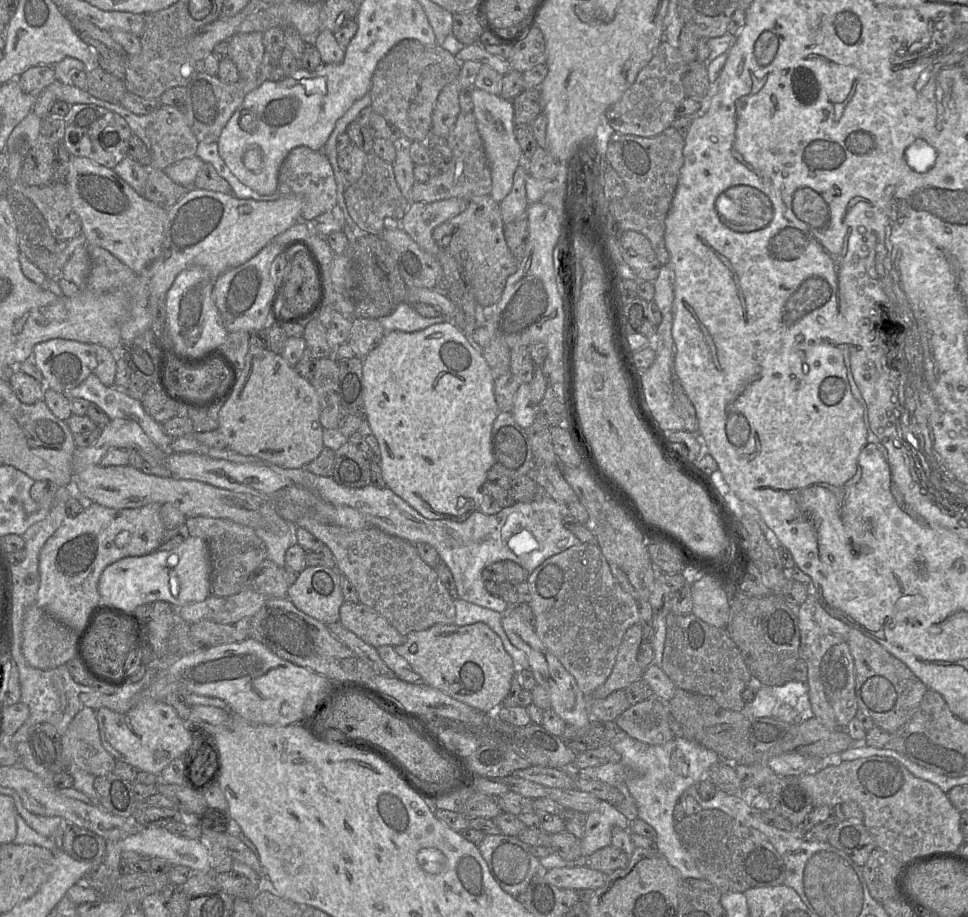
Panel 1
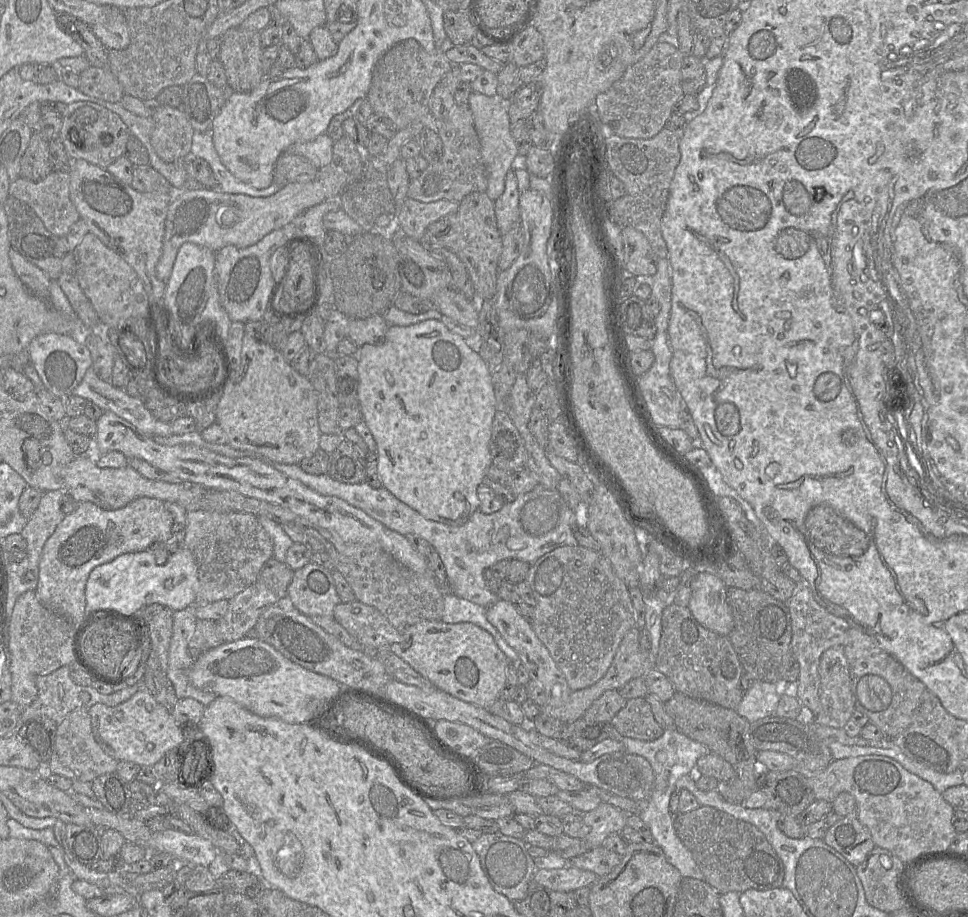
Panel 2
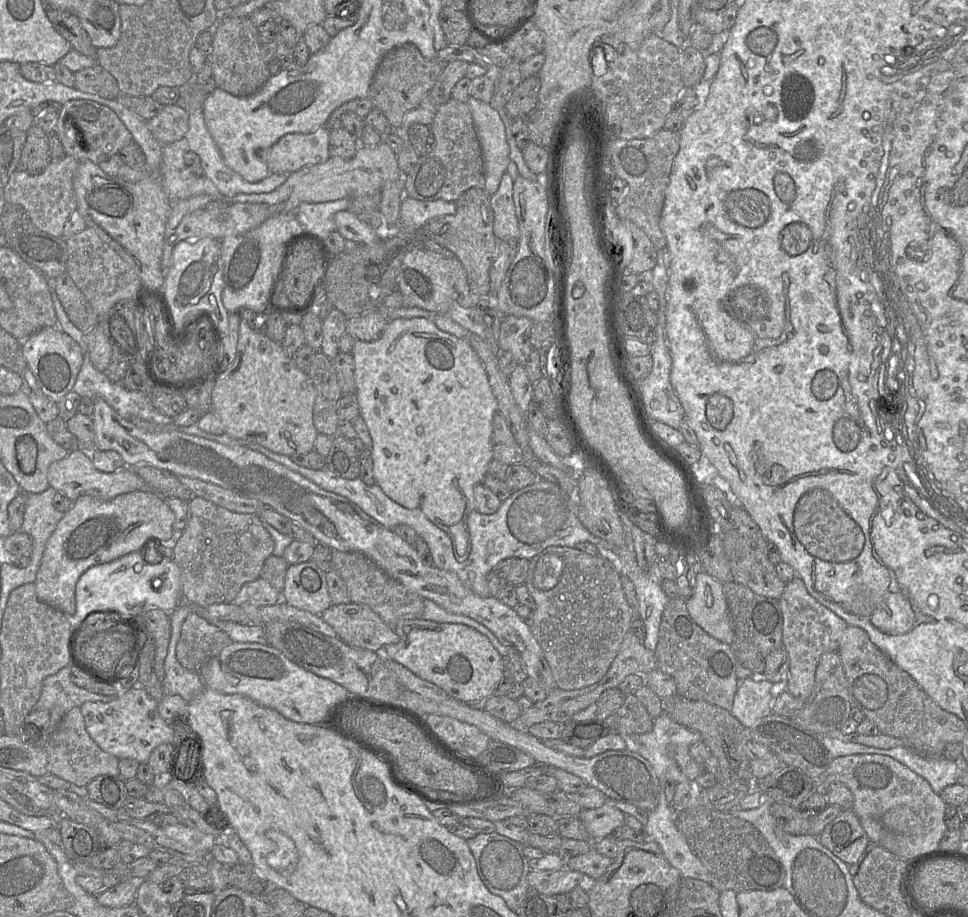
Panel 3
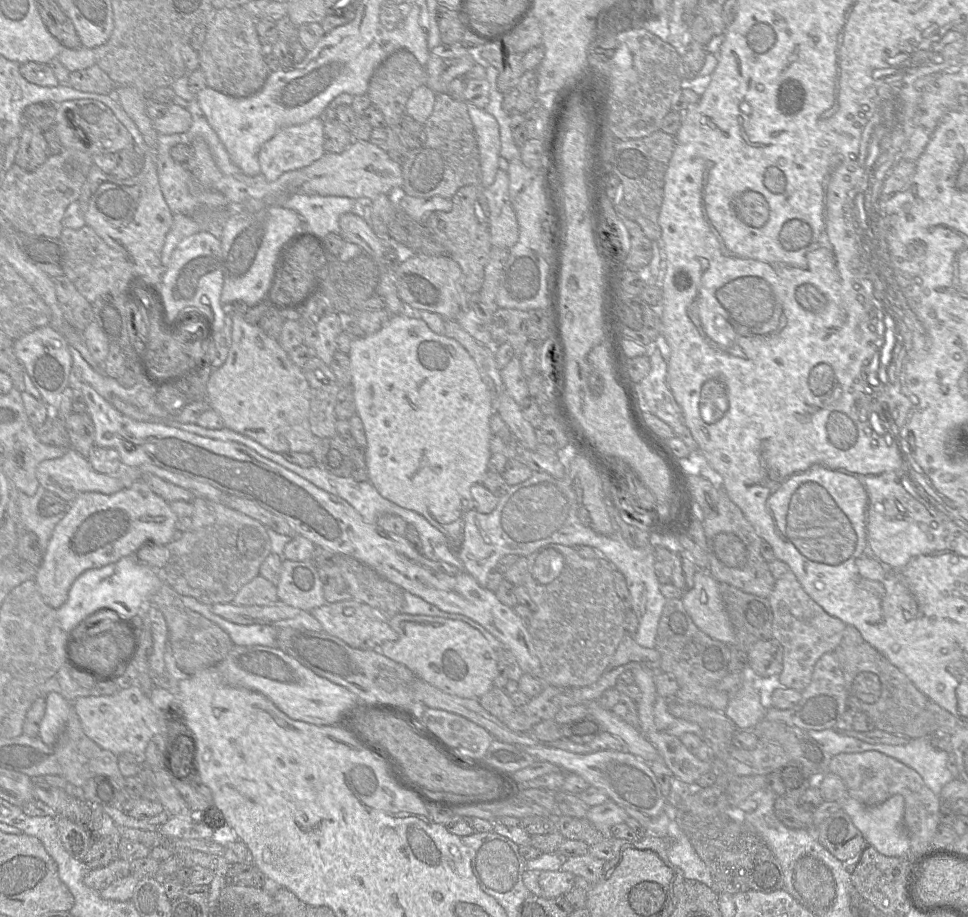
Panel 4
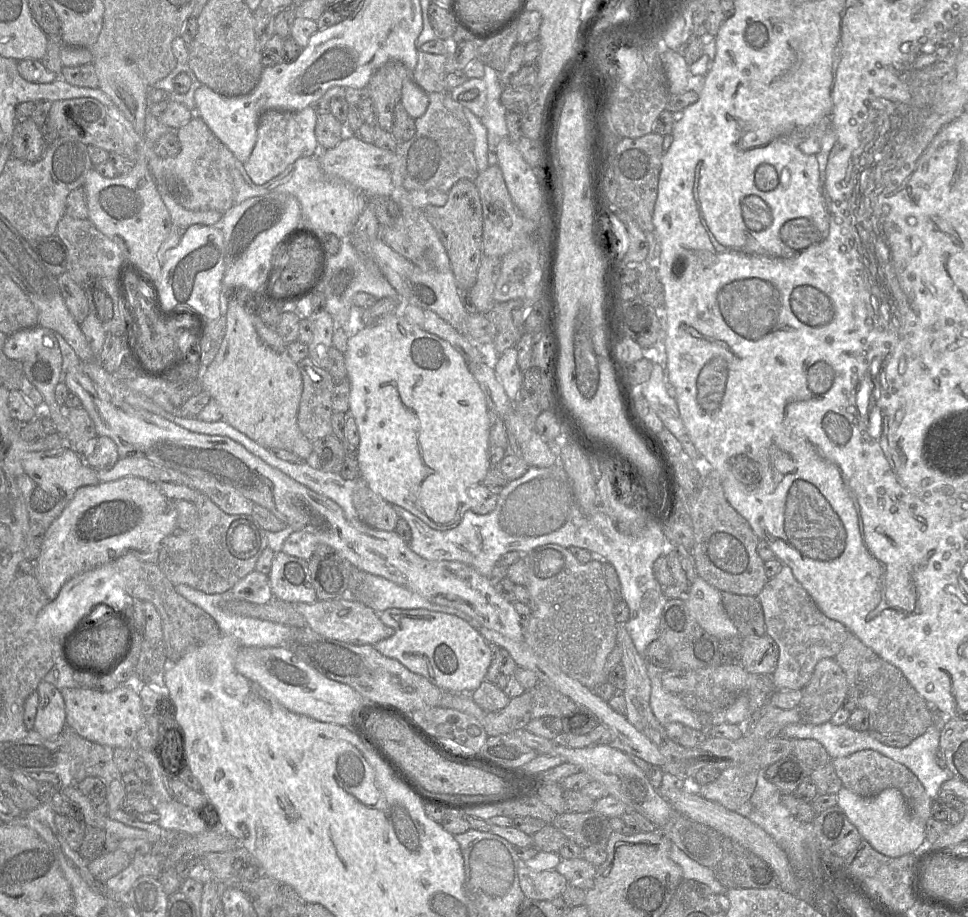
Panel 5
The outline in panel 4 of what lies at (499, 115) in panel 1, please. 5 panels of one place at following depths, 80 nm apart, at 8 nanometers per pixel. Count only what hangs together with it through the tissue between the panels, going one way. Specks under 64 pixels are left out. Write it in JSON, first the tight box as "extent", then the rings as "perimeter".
{"extent":[466,103,501,187],"perimeter":[[[471,103],[466,104],[478,144],[481,186],[488,187],[494,182],[499,169],[501,148],[499,124],[495,117],[485,109],[478,108]]]}

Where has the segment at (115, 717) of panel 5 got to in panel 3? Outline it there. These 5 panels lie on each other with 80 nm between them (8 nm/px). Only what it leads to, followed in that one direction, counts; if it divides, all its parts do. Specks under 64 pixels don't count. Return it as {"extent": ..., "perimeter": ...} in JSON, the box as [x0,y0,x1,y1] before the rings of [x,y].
{"extent":[79,687,172,763],"perimeter":[[[141,687],[122,691],[110,702],[85,702],[79,708],[86,730],[94,742],[105,752],[118,759],[133,759],[148,763],[152,751],[161,744],[172,743],[172,725],[159,714],[158,702]]]}

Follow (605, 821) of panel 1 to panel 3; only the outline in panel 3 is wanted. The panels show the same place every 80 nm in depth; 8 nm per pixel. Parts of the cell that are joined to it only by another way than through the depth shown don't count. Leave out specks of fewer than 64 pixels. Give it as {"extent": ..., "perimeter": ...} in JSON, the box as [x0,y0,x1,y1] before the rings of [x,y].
{"extent":[579,802,625,841],"perimeter":[[[608,802],[599,808],[584,809],[579,818],[591,841],[612,836],[616,828],[625,824],[625,814]]]}

